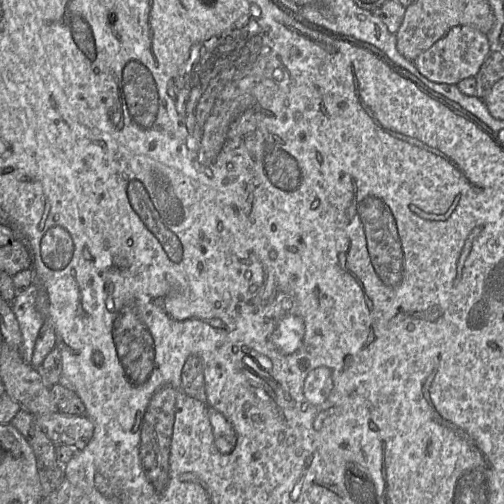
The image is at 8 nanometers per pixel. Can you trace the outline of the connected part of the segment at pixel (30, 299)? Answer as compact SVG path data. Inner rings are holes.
M31 283L28 288L16 295L11 303L22 334L20 352L26 363L31 363L35 343L45 318L36 308L36 287Z

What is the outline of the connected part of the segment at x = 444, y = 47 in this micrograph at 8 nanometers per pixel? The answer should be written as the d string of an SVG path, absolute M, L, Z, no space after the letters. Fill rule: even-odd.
M456 26L413 62L418 71L432 82L457 85L466 78L475 77L490 52L487 34L470 26Z

